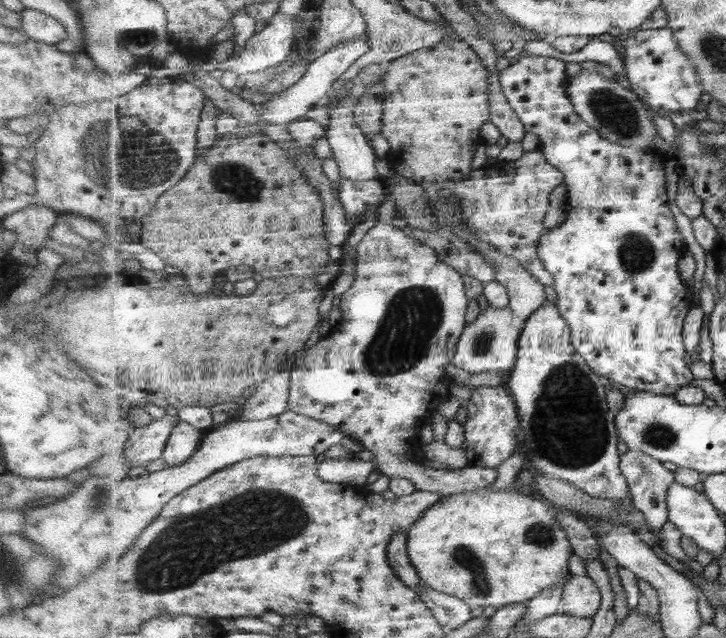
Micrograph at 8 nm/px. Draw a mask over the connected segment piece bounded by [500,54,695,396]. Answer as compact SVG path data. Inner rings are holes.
M523 54L521 55L520 59L513 65L509 65L505 70L500 72L500 80L501 85L503 85L503 92L505 92L505 96L507 96L507 100L509 100L509 104L513 106L513 110L517 112L519 115L519 118L521 121L523 121L523 124L525 125L525 128L528 132L531 132L532 134L536 135L538 137L538 140L540 142L539 150L544 153L545 157L547 157L547 160L552 165L556 165L558 169L561 169L561 172L564 172L565 175L565 182L564 184L568 187L569 192L569 202L568 202L568 209L567 212L567 219L563 221L559 226L553 227L549 230L546 230L545 234L541 237L540 240L540 246L539 246L539 253L541 256L541 260L544 261L545 268L548 269L548 271L553 275L553 279L555 279L555 291L557 293L557 305L560 309L561 314L565 317L565 320L569 323L569 327L572 328L572 343L573 346L577 349L577 352L585 358L585 360L588 362L588 365L593 368L593 371L597 373L601 378L603 378L603 381L606 382L606 380L612 380L613 382L616 382L618 384L621 384L623 386L626 386L627 388L633 388L633 390L637 391L645 391L650 392L657 395L665 395L665 396L671 396L677 394L677 390L679 388L683 388L684 386L687 386L687 384L691 384L691 380L695 380L695 376L693 376L693 372L691 372L691 368L689 368L689 349L685 346L684 343L684 336L682 335L683 329L684 329L684 322L687 318L687 315L689 314L689 308L693 306L693 300L691 300L692 296L692 289L689 289L687 285L685 285L685 282L683 282L683 278L681 278L681 272L679 272L679 262L681 262L681 258L683 258L683 255L688 250L688 245L685 244L684 236L681 235L680 228L677 227L677 222L675 222L675 216L673 216L673 212L671 212L671 208L669 208L669 194L667 194L667 178L665 178L665 161L669 159L670 157L665 156L665 153L661 152L660 150L657 151L655 148L645 148L645 147L625 147L621 144L616 144L615 142L612 142L611 140L608 140L607 138L604 138L596 129L593 129L589 126L589 124L585 123L583 119L581 119L580 113L576 111L575 105L573 105L573 101L571 100L571 97L569 97L567 83L568 83L568 77L565 76L565 68L563 64L563 60L558 60L557 58L553 57L543 57L543 56L537 56L537 55L530 55L530 54Z

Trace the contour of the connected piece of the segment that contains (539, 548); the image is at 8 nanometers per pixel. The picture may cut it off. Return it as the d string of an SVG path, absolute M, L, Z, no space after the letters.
M490 487L489 490L481 489L443 497L440 502L429 508L429 511L426 511L425 515L408 531L408 554L426 587L460 598L469 604L471 608L494 606L500 609L507 606L507 604L527 602L535 598L537 594L543 592L546 588L555 586L555 584L564 585L572 576L571 570L569 570L569 560L571 560L571 554L575 553L568 534L563 529L560 520L558 520L553 503L535 492L533 492L533 496L528 496L527 491L517 490L517 492L511 492L511 490L503 491Z

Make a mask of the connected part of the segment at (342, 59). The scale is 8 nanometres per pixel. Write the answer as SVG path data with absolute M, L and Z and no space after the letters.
M368 34L357 38L356 40L349 40L343 42L339 46L335 46L332 50L325 53L312 62L308 67L308 72L291 88L279 93L277 97L267 101L261 108L261 120L267 124L289 124L305 118L305 114L323 98L327 98L329 93L333 90L333 85L339 83L342 77L349 71L349 68L358 62L369 51L371 42Z

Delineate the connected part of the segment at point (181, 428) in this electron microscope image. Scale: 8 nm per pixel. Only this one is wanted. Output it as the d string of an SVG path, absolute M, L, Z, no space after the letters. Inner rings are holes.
M177 416L177 426L173 428L162 459L165 467L181 466L191 458L203 442L206 431L194 428L191 424L180 420Z

